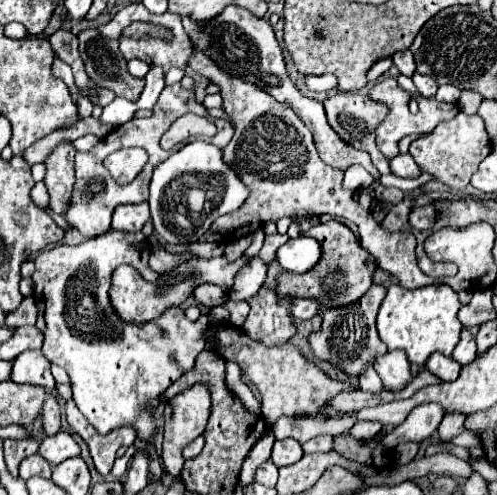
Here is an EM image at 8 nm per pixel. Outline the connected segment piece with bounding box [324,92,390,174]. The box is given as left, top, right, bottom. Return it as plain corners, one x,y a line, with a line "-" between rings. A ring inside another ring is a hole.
338,92
338,94
330,96
324,102
324,108
326,108
326,116
328,116
328,122
330,122
332,130
346,144
350,144
350,146
354,146
358,150
366,150
372,156
372,164
378,168
380,174
390,174
388,160
378,152
376,140
374,140
374,128
386,118
386,106
378,104
376,100
370,100
370,96
366,96
366,94
344,94
344,92

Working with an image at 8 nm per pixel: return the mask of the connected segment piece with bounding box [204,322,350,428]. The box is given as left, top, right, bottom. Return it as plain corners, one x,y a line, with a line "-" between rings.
222,322
210,324
204,332
204,338
212,346
216,346
218,354
222,354
228,360
234,360
240,366
242,376
248,378
258,388
258,392
262,394
262,412
264,412
262,416
264,416
268,428
280,416
316,414
332,396
336,396
340,390
350,388
350,384
346,384
346,382
330,380
320,368
316,368
312,362
308,362
292,344
282,344
282,346
270,348
270,346
264,346
264,344
252,340
250,336
246,336
246,332
242,328
236,328
230,324
226,328
226,324
222,324

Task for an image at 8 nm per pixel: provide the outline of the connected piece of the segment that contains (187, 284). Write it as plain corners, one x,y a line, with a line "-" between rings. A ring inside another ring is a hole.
224,256
220,258
192,258
186,264
180,264
178,268
174,268
172,272
160,274
160,278
156,280
158,288
150,288
150,282
146,282
134,268
130,266
118,266
112,274
112,286
110,286
110,300
112,306
116,308
116,312
128,320
128,322
150,322
156,316
160,316
168,306
178,306
180,302
184,302
198,284
202,282
212,282
218,284
224,292
230,292
232,284
234,284
234,276
236,272
242,268
242,264
246,264
246,260
252,260
248,256
238,258
236,262
228,262

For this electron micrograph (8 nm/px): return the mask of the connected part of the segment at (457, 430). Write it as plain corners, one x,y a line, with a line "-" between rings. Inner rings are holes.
446,413
438,427
438,434
440,438
447,441
462,433
465,430
465,420
466,415
462,413

